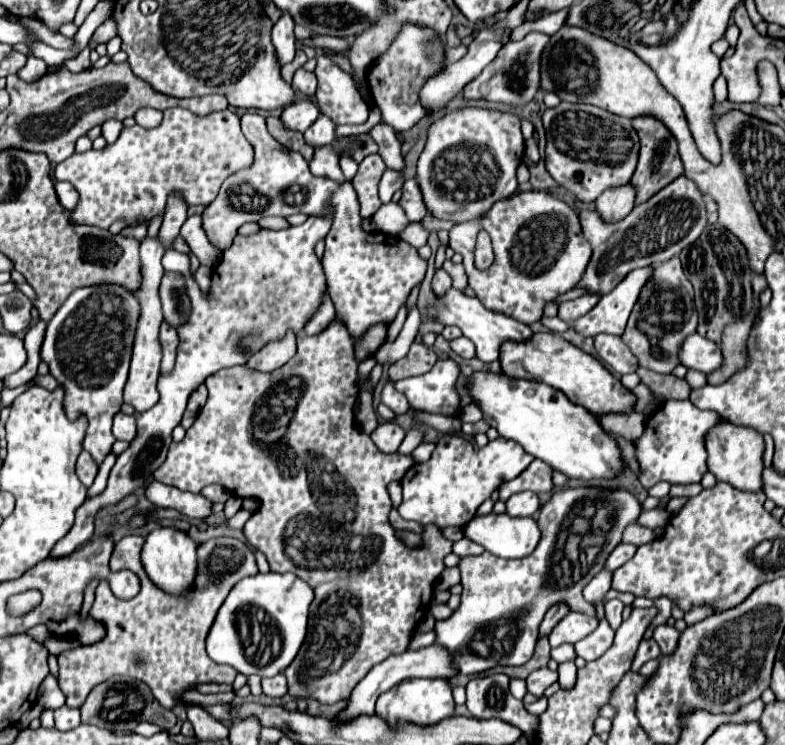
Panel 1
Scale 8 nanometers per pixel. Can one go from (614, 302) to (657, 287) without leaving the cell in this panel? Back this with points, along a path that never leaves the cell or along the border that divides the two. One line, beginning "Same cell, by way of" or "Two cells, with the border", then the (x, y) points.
Two cells, with the border (620, 337), (626, 329), (630, 314), (638, 298), (640, 298), (644, 286), (649, 282), (649, 277), (653, 276), (655, 265)

